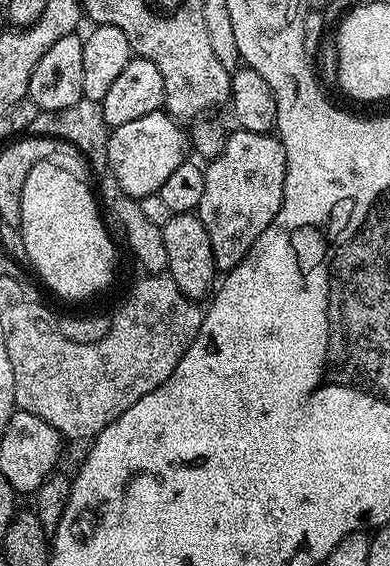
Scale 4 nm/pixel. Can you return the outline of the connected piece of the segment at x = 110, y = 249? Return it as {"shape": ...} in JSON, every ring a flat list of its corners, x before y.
{"shape":[[52,160,37,164,33,172,29,172,28,178,25,179,25,188,21,192,21,220,17,227,17,233,23,237,23,250,27,253,27,258,31,261,33,269,39,273,39,278,55,294,60,294,63,298,91,298,94,294,99,294,115,278,115,246,111,243,111,238,107,235,107,230,103,227,103,218,99,215,99,206,95,203,95,198,91,195,91,190,74,174,71,170,66,170,66,165]]}

